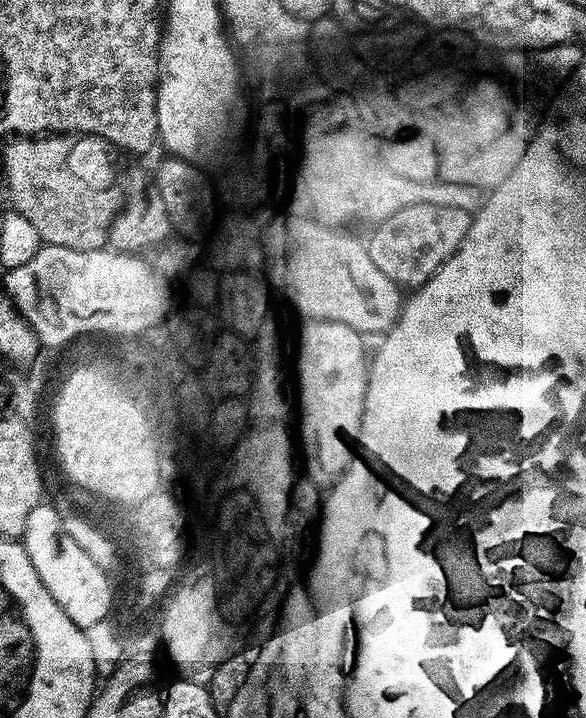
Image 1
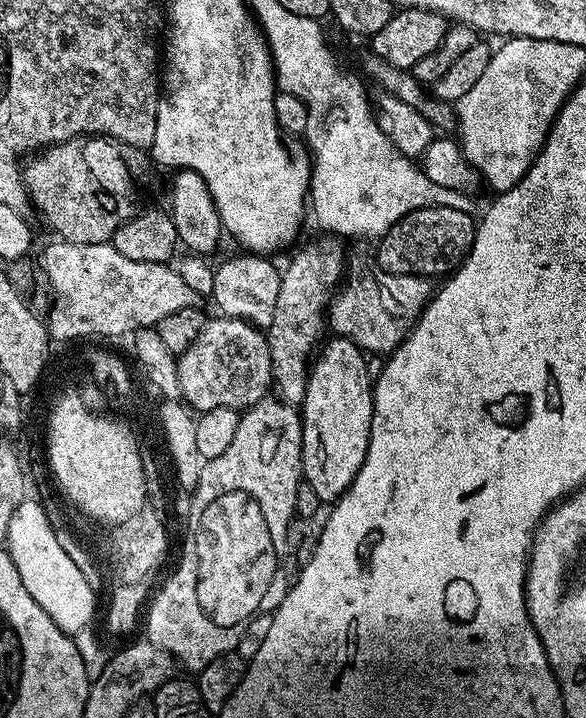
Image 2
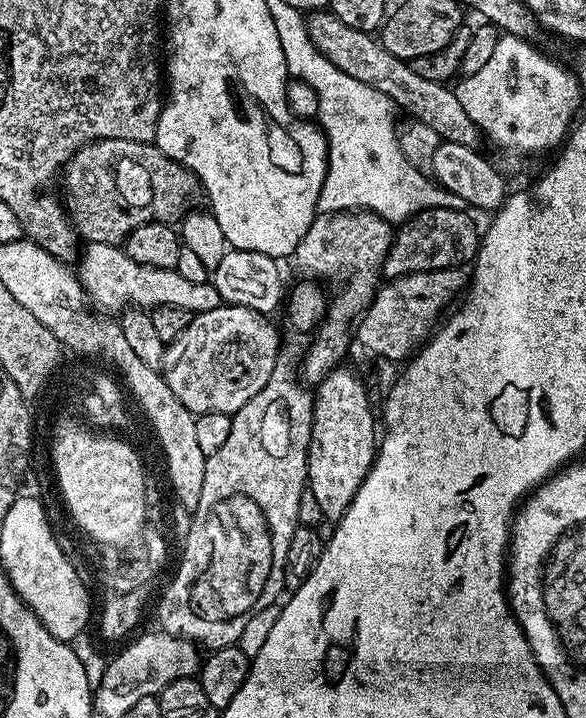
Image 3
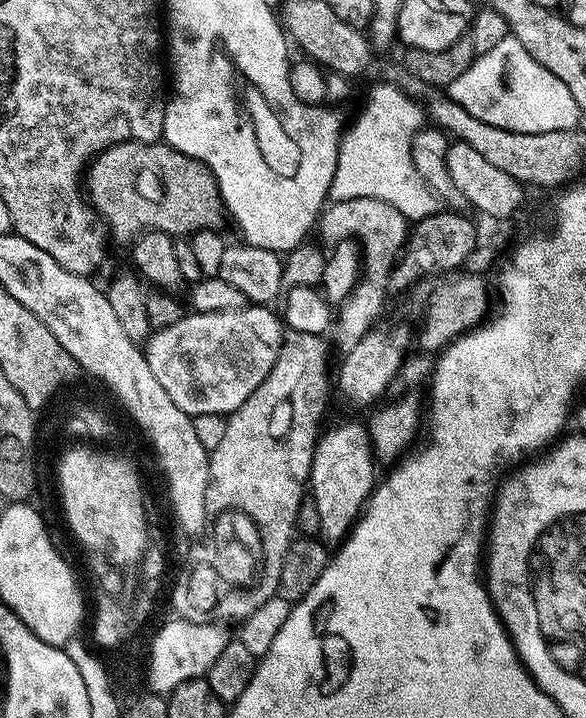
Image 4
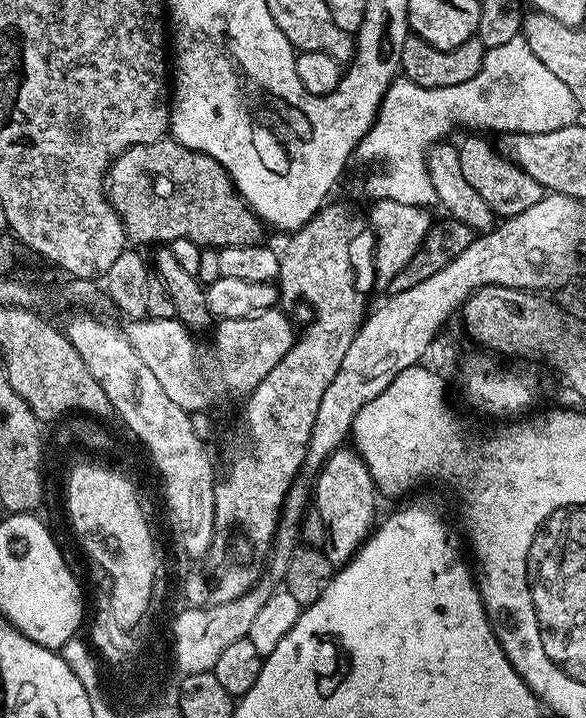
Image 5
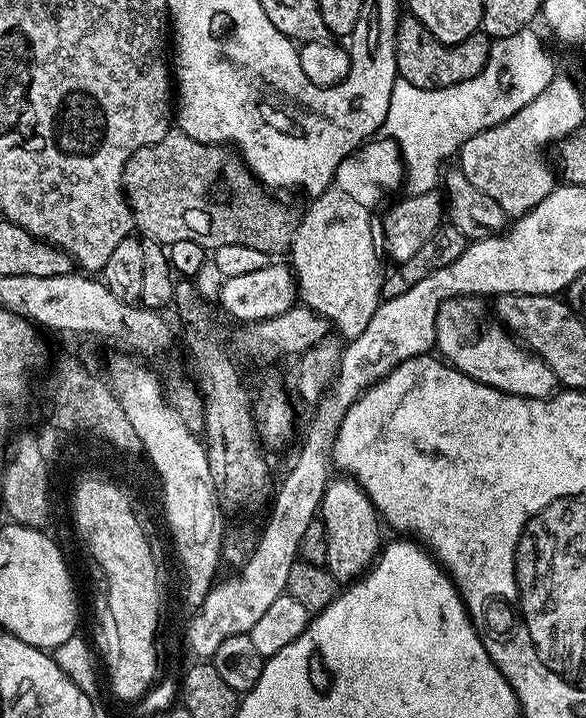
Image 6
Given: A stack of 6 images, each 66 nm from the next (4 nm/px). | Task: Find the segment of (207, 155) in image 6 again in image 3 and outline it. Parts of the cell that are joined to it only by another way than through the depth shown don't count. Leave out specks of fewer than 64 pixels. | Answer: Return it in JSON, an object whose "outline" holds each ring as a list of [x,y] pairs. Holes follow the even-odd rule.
{"outline":[[[95,140],[92,144],[87,144],[86,147],[78,149],[62,169],[62,184],[63,180],[62,203],[64,210],[68,213],[68,218],[72,221],[73,228],[76,229],[77,237],[88,244],[115,244],[120,246],[123,245],[129,234],[136,227],[140,227],[143,224],[164,223],[171,226],[175,225],[193,207],[192,199],[195,198],[196,192],[198,196],[198,181],[191,170],[182,167],[178,162],[174,162],[170,157],[162,154],[162,150],[157,148],[155,143],[143,144],[133,140]]]}

